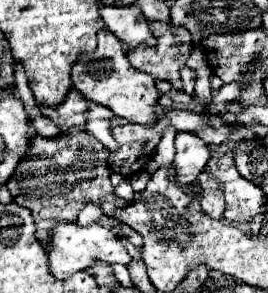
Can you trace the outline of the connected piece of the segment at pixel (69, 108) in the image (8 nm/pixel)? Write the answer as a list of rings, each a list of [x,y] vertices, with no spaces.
[[[71,88],[63,100],[63,104],[57,104],[55,108],[47,108],[43,104],[39,104],[43,108],[43,114],[47,118],[51,118],[61,132],[73,128],[73,126],[83,126],[85,124],[85,110],[89,106],[89,100],[85,100],[79,92],[75,92],[75,88]]]

